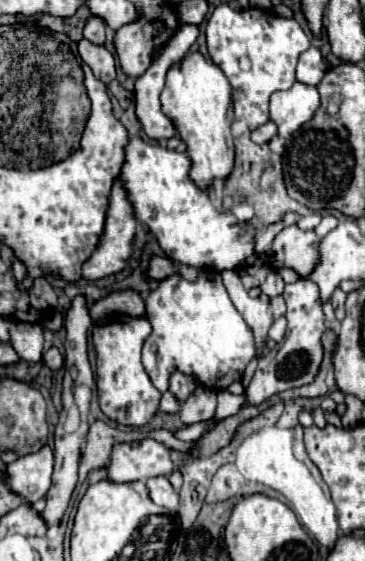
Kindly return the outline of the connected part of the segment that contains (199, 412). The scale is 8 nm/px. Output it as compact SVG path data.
M198 386L190 398L180 406L180 418L184 424L204 422L214 416L216 410L216 392L206 386Z

